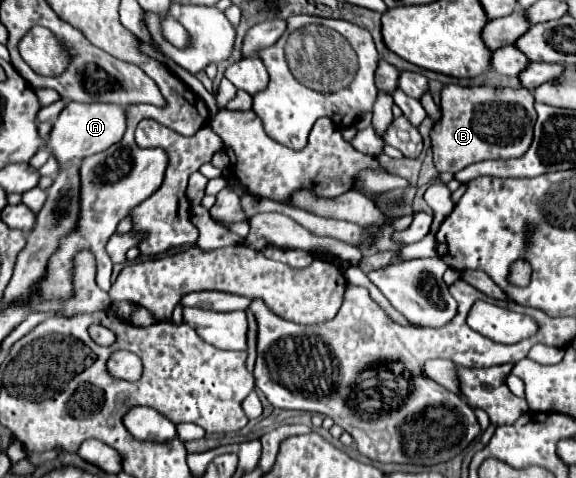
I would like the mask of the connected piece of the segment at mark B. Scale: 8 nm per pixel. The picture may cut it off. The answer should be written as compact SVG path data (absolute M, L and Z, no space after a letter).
M449 84L441 92L443 118L431 130L433 162L439 172L459 172L473 162L487 158L519 158L527 152L537 120L533 94L525 88L457 86Z

